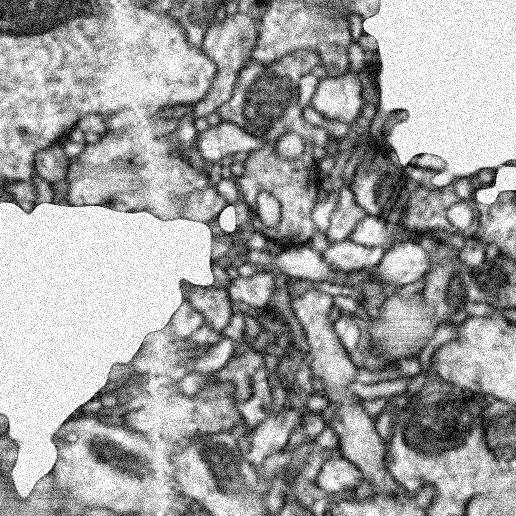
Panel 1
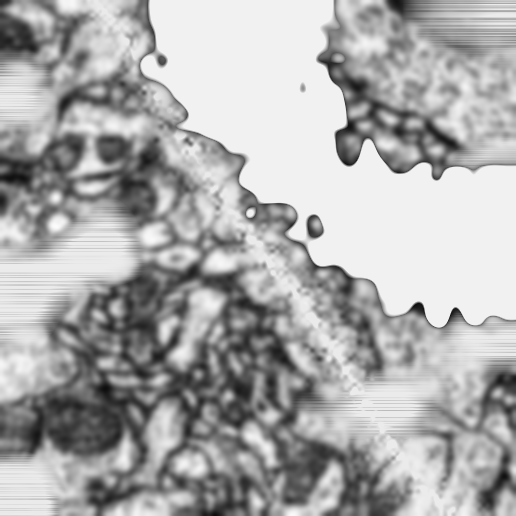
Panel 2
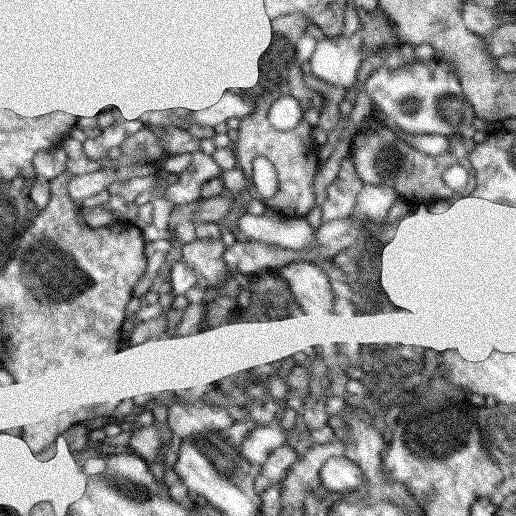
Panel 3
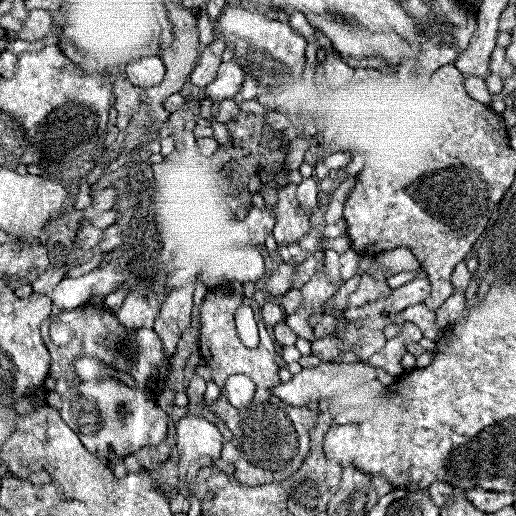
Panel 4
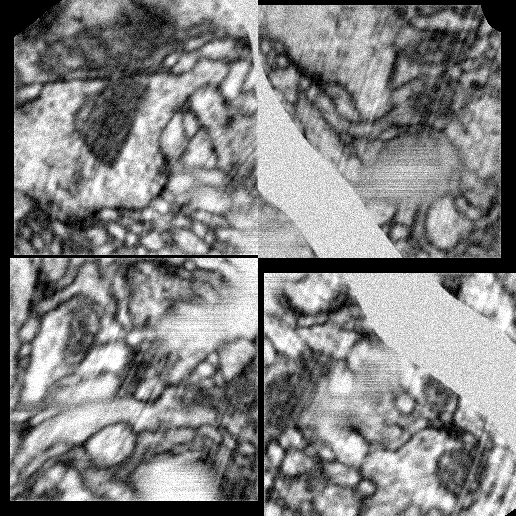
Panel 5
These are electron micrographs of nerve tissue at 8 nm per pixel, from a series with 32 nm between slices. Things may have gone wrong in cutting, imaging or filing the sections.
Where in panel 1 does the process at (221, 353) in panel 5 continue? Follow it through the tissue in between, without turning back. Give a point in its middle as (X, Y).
(348, 331)

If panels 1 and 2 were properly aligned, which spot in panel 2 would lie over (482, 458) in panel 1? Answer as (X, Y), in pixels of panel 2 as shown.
(39, 459)

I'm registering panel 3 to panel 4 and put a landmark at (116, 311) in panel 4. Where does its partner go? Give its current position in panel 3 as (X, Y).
(398, 200)

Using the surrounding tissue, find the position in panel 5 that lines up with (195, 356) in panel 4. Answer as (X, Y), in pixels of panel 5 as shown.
(347, 309)

